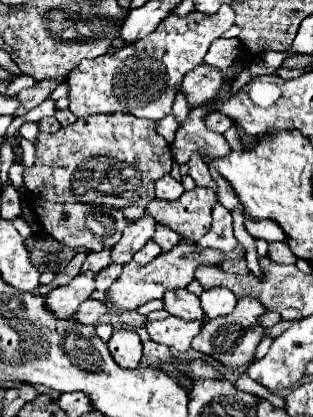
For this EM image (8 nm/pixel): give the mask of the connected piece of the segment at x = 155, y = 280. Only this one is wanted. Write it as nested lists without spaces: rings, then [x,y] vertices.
[[[180,238],[180,242],[172,250],[162,252],[160,256],[156,256],[146,266],[138,266],[134,260],[130,264],[126,264],[122,276],[114,282],[114,286],[110,286],[110,300],[106,300],[108,310],[110,312],[136,310],[140,304],[146,304],[148,300],[162,298],[162,294],[164,294],[162,290],[174,290],[178,286],[188,286],[190,280],[194,280],[194,270],[198,266],[202,266],[202,264],[216,264],[216,262],[222,262],[224,258],[242,258],[242,256],[246,256],[246,248],[240,242],[238,242],[238,246],[230,254],[224,254],[224,252],[210,250],[210,248],[202,250],[202,252],[196,252],[192,240]]]

